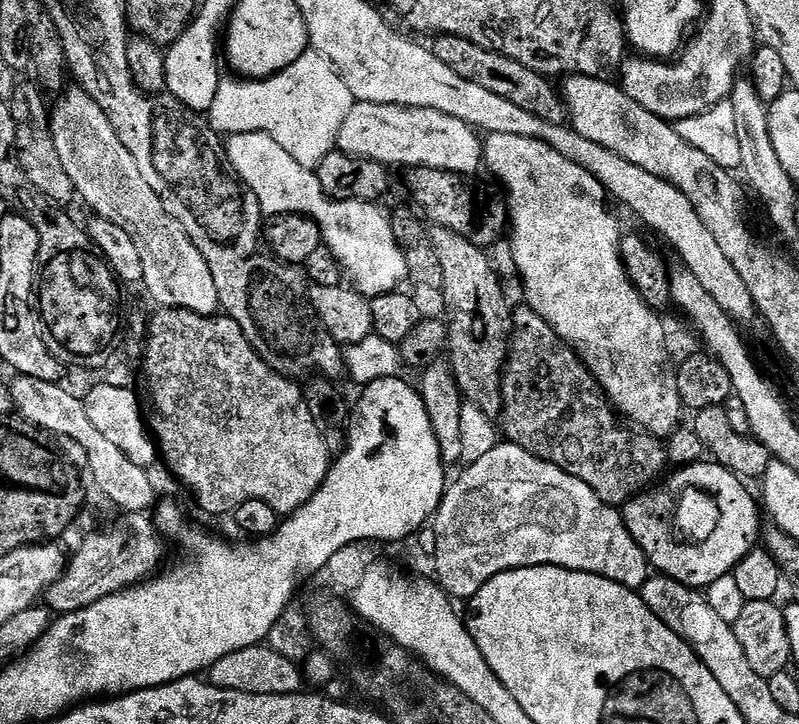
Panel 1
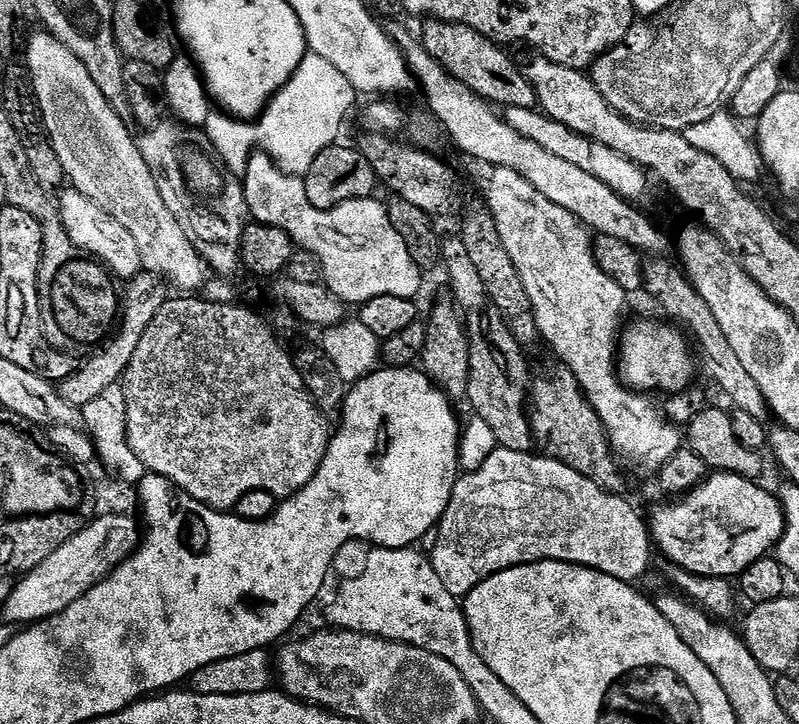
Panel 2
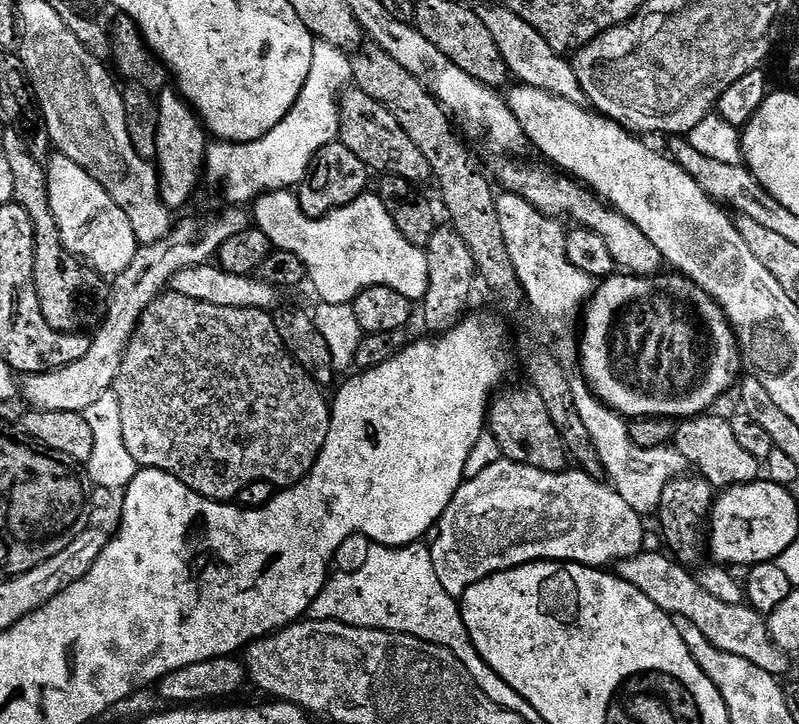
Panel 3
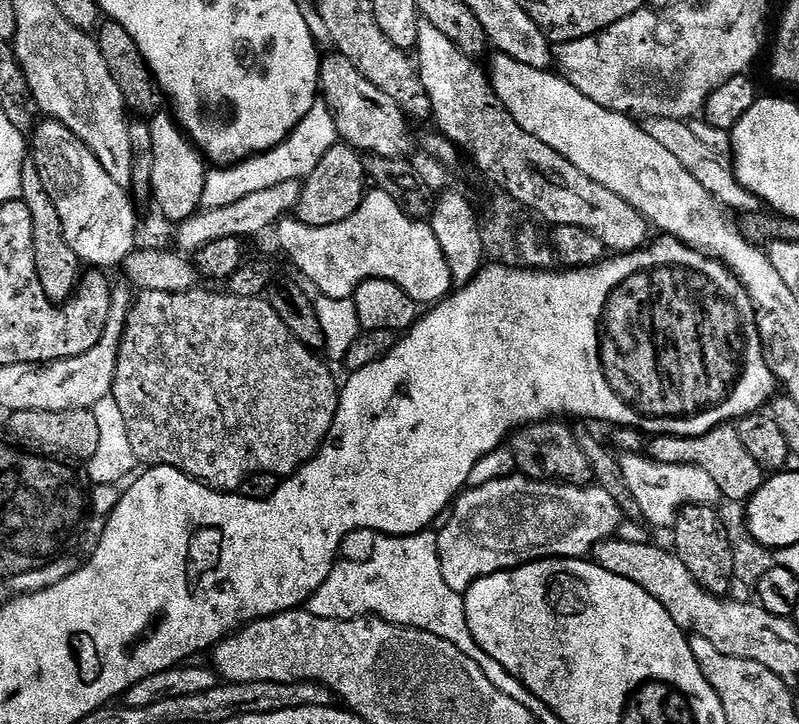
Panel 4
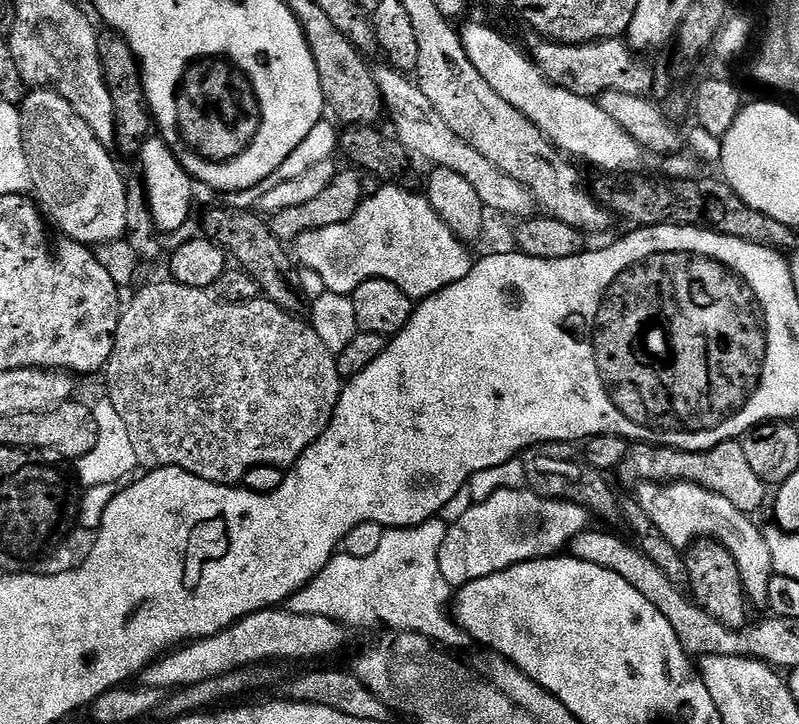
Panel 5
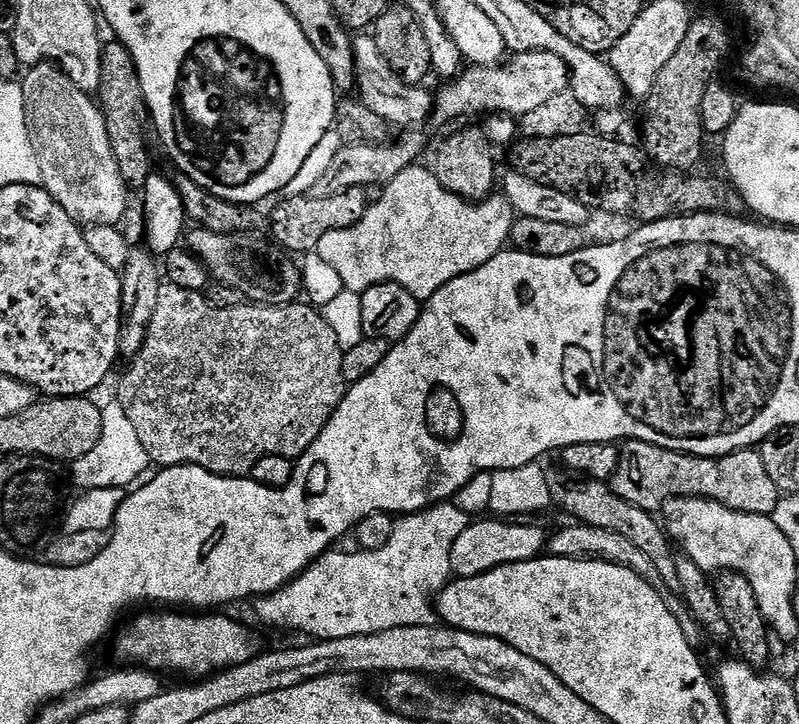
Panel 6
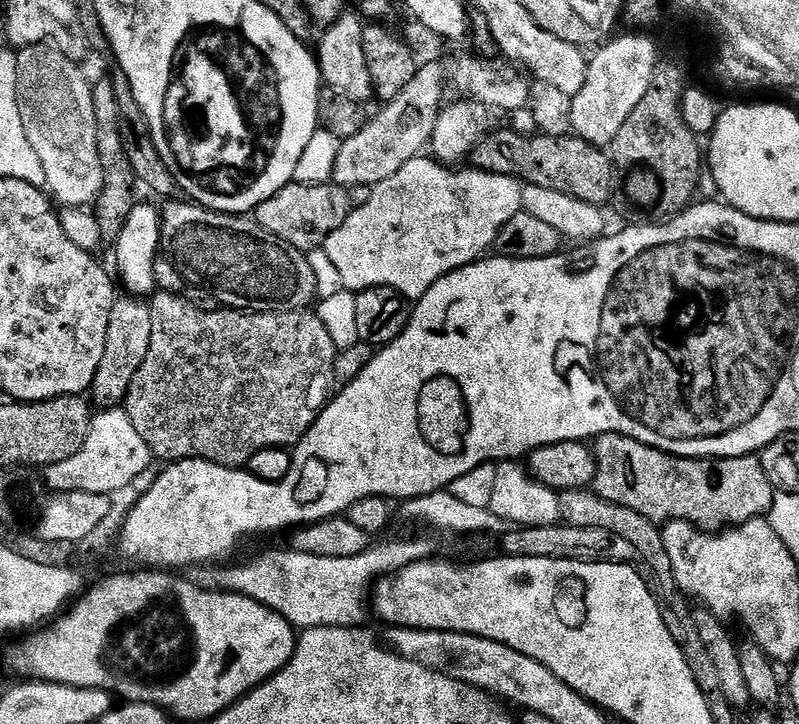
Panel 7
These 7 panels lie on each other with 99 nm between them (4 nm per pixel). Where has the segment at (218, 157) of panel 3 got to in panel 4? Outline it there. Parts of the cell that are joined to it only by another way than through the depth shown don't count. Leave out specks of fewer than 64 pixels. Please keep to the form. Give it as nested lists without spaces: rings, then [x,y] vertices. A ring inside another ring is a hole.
[[[318,102],[278,147],[262,152],[258,156],[251,156],[249,160],[242,160],[238,164],[209,167],[200,208],[231,206],[232,203],[238,202],[238,198],[246,198],[246,194],[254,194],[257,190],[270,190],[270,186],[278,186],[291,180],[303,181],[336,143],[338,137],[334,118],[328,107]]]

